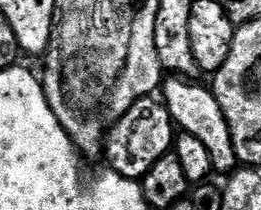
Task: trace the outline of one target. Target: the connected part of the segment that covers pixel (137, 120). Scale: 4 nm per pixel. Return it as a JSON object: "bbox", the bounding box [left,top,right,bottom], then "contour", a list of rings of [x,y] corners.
{"bbox":[104,97,175,181],"contour":[[[147,97],[136,101],[136,105],[132,105],[132,109],[128,109],[128,113],[124,113],[124,117],[120,117],[120,121],[110,128],[104,144],[104,159],[110,162],[107,163],[109,170],[140,181],[148,169],[160,161],[160,157],[171,154],[175,138],[174,120],[165,106],[157,98]]]}

